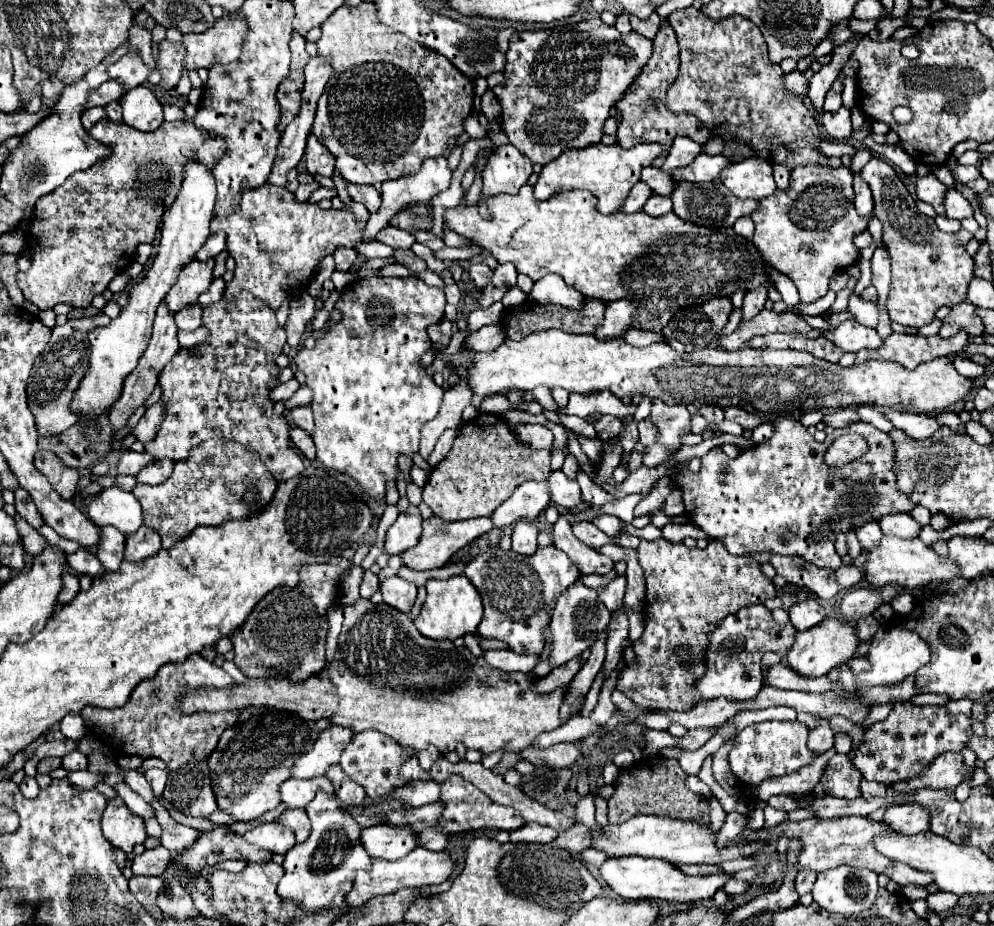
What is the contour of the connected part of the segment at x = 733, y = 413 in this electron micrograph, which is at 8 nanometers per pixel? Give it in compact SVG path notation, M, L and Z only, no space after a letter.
M730 406L724 410L724 416L726 420L734 420L738 422L744 430L754 430L758 424L764 424L764 422L770 422L770 418L766 418L764 414L760 412L746 412L738 406Z

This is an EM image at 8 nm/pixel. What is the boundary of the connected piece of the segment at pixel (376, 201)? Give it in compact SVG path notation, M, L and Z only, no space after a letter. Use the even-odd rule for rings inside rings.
M348 184L348 192L352 196L352 200L356 202L362 202L368 212L376 212L382 204L382 198L380 198L380 192L378 192L378 198L376 198L376 188L374 186L356 186L356 184Z

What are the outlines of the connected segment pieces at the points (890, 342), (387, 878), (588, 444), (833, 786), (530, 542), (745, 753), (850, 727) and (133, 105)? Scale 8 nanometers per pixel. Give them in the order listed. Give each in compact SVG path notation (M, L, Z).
M960 330L952 338L934 336L920 336L920 334L900 334L894 332L878 350L860 350L856 354L856 362L868 360L892 360L900 362L906 368L916 368L922 362L930 362L938 356L948 356L960 352L968 344L968 332Z
M414 848L408 856L404 856L400 860L394 860L394 862L374 858L372 860L372 872L362 870L362 872L356 874L356 882L354 882L352 892L348 894L346 904L350 908L358 908L360 904L364 904L366 900L370 900L372 896L378 896L378 894L392 894L392 892L398 892L400 888L408 888L408 886L424 888L424 886L432 886L432 884L442 884L444 880L450 878L450 874L454 870L456 870L456 864L450 858L448 850L432 852L432 850L426 850L426 848Z
M578 436L580 440L580 446L582 446L582 452L590 458L590 462L598 462L602 458L602 440L596 438L584 438L584 436Z
M834 754L822 772L820 783L826 794L838 798L858 798L860 796L862 774L852 766L850 758L844 754Z
M526 520L516 522L512 530L512 550L522 556L532 556L538 548L536 536L538 536L538 530L530 522Z
M798 720L794 722L756 722L752 726L746 726L742 732L738 732L734 746L730 750L730 758L728 758L730 768L734 776L746 788L756 788L764 778L790 774L806 766L808 762L812 762L816 756L808 752L806 740L808 740L808 728L800 724Z
M832 716L832 718L828 718L828 722L830 722L830 726L836 730L836 732L850 732L853 737L853 745L852 752L850 752L849 757L851 760L854 757L854 752L856 750L856 746L858 746L858 742L860 742L860 736L862 736L862 730L852 722L852 720L848 720L848 718L844 718L844 716Z
M136 86L132 92L124 94L120 104L124 110L124 122L136 130L156 130L164 120L162 104L146 86Z

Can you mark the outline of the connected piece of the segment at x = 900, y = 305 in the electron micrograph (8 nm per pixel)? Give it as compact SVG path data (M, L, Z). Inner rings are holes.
M874 156L862 168L862 178L874 194L874 212L884 224L882 238L892 260L892 284L886 302L888 316L904 326L926 326L936 318L938 308L956 306L966 300L968 284L974 278L974 260L966 252L972 234L966 230L954 234L940 232L932 218L916 210L916 202L886 160Z

